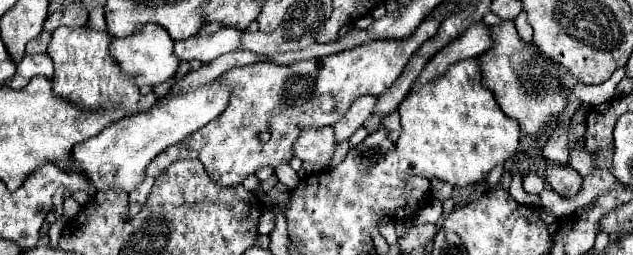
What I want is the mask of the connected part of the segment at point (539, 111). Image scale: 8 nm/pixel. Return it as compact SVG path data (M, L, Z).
M502 20L500 24L490 26L490 32L494 38L494 46L480 56L484 84L496 96L502 112L508 118L518 120L522 136L542 136L548 124L552 120L558 120L558 116L566 110L568 98L562 88L572 88L574 84L578 84L578 80L570 76L562 68L562 64L542 56L536 44L522 42L512 20Z

